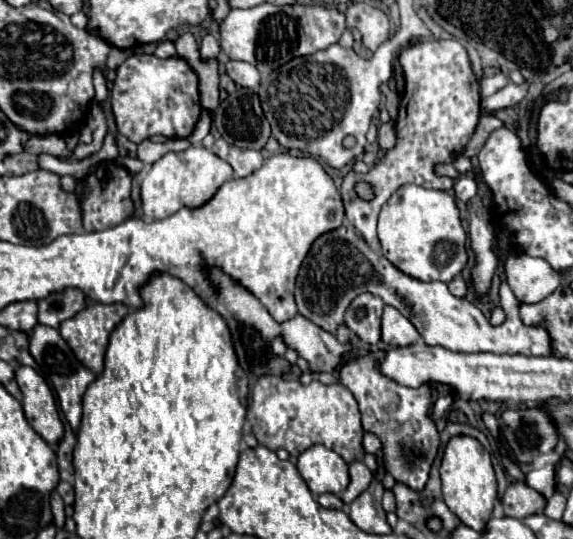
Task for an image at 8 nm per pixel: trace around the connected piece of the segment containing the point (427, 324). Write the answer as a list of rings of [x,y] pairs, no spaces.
[[[341,225],[317,237],[297,277],[295,301],[299,313],[321,329],[335,333],[337,325],[343,323],[343,313],[349,303],[365,291],[379,295],[387,305],[399,309],[417,327],[427,345],[441,345],[449,351],[461,353],[489,351],[509,355],[551,355],[547,331],[541,327],[523,325],[519,317],[519,301],[515,299],[507,282],[502,282],[499,288],[500,305],[506,315],[505,323],[493,327],[473,303],[469,303],[467,299],[453,297],[445,283],[425,283],[399,271],[383,253],[375,253],[371,247],[367,247],[365,239],[355,233],[353,227]]]

